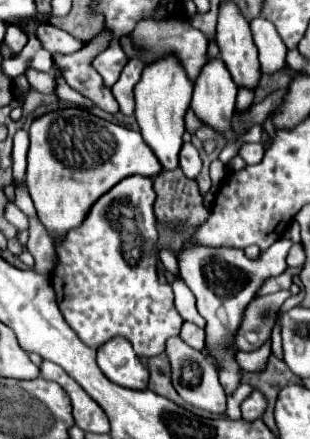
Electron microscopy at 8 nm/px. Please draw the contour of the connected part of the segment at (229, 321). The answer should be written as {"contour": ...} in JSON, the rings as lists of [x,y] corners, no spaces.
{"contour":[[[187,239],[175,255],[179,263],[179,277],[193,291],[197,299],[197,311],[205,319],[205,343],[207,343],[205,347],[219,365],[219,381],[227,395],[241,385],[241,377],[243,377],[243,371],[235,361],[235,353],[237,353],[235,335],[237,329],[241,327],[243,313],[251,303],[251,299],[261,289],[261,285],[269,277],[277,277],[287,269],[285,257],[291,245],[293,245],[291,239],[279,239],[267,251],[261,251],[257,259],[249,259],[243,253],[243,249],[207,247]]]}

